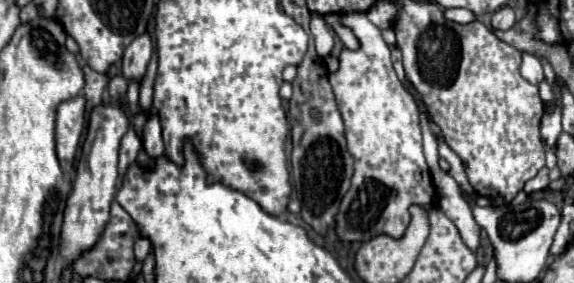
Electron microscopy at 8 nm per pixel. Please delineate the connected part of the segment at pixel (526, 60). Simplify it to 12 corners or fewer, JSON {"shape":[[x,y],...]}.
{"shape":[[522,55],[520,73],[528,83],[544,81],[542,65],[534,55]]}

